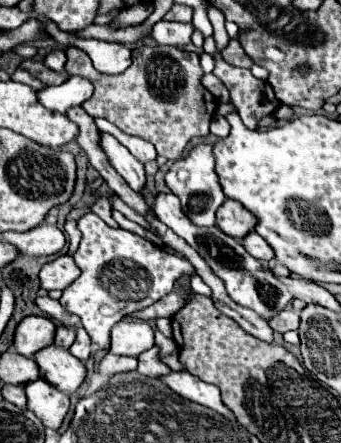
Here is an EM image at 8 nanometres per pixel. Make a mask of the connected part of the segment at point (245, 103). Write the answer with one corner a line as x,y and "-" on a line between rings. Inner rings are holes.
220,52
216,54
216,68
212,74
218,76
228,88
230,100
238,108
246,128
258,128
258,122
264,116
274,114
280,108
280,102
274,96
274,88
268,82
254,78
250,70
226,64
220,58

